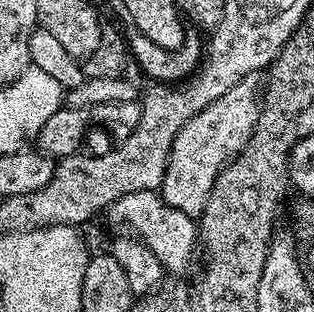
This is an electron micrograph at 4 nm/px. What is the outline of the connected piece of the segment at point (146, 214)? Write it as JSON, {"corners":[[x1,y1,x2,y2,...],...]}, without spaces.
{"corners":[[152,190,144,192,128,192,120,200,116,200,108,208,108,215,114,222,127,226,129,233,139,238,156,256,162,261,163,267,171,275,185,275,189,268,190,261,194,258,194,249,197,251,200,246,200,235,195,219,189,214,180,212,176,208,167,205,165,201]]}

